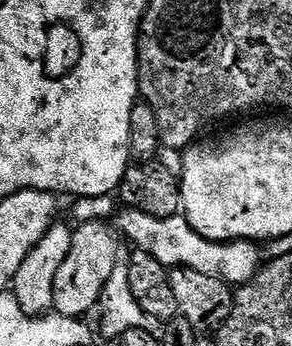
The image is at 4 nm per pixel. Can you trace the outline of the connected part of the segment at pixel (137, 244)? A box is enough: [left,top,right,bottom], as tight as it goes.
[118,207,262,286]

